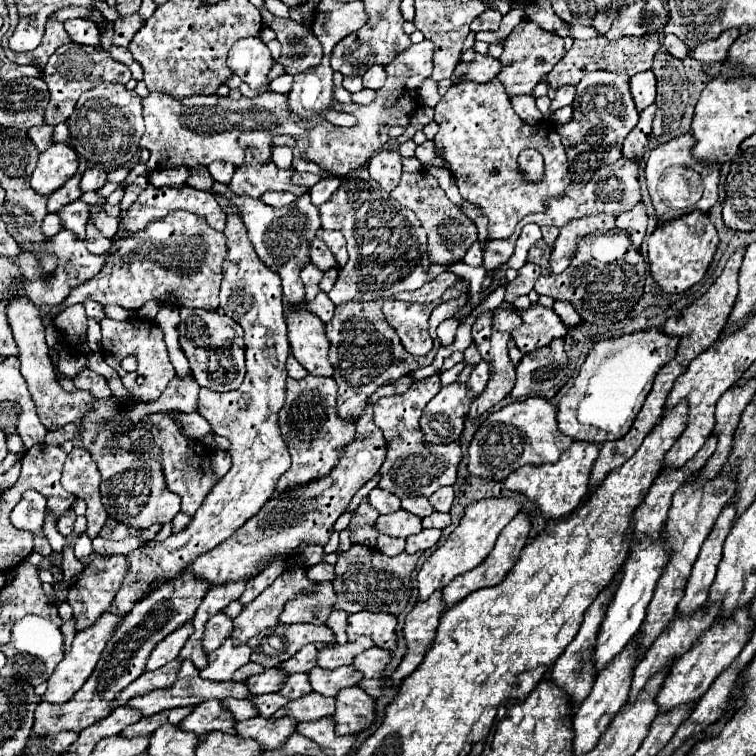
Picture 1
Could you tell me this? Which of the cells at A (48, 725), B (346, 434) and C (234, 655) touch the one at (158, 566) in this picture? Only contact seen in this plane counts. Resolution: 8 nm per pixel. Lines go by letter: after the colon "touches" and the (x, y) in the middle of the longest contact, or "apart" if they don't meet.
A: touches (98, 657)
B: touches (283, 438)
C: apart

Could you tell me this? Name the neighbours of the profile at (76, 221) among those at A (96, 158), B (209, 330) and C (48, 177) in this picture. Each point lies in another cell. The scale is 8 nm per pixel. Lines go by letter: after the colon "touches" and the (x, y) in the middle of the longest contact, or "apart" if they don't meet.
A: apart
B: apart
C: apart

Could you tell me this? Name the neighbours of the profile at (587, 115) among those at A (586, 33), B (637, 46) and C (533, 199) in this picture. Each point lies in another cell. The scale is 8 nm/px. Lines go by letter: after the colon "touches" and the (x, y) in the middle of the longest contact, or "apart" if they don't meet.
A: apart
B: touches (602, 70)
C: touches (565, 152)

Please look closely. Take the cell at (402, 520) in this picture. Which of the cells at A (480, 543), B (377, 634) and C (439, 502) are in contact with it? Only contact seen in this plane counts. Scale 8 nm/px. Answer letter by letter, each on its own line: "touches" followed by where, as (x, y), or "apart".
A: apart
B: apart
C: apart

